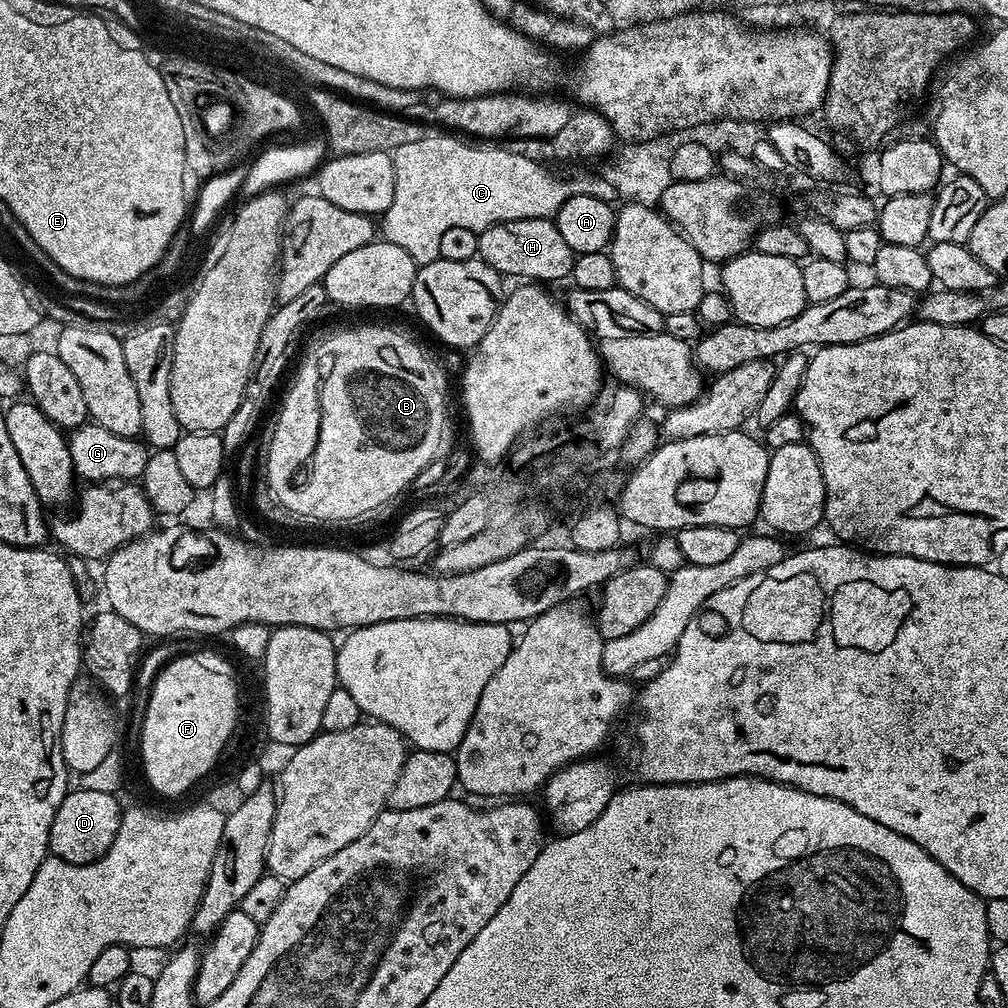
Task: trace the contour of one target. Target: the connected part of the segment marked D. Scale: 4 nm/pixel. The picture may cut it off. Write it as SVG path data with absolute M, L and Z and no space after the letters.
M78 786L69 790L62 806L58 806L58 814L54 814L54 822L50 822L49 853L71 864L89 864L102 858L120 829L122 807L116 799L113 793L102 790L82 790Z

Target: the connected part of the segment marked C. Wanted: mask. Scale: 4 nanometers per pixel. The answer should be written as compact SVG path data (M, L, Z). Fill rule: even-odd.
M429 134L418 142L409 142L392 156L392 165L396 171L396 189L394 202L390 202L388 209L382 213L382 236L387 243L402 246L402 250L410 254L417 266L438 259L438 245L442 243L442 234L446 234L446 230L454 226L466 226L466 230L481 233L498 222L514 222L526 218L547 220L555 217L557 210L571 196L593 196L609 202L617 199L616 188L607 175L580 176L577 180L563 180L551 172L551 167L530 161L521 154L511 153L506 146L469 142L456 134L440 135L444 136Z

